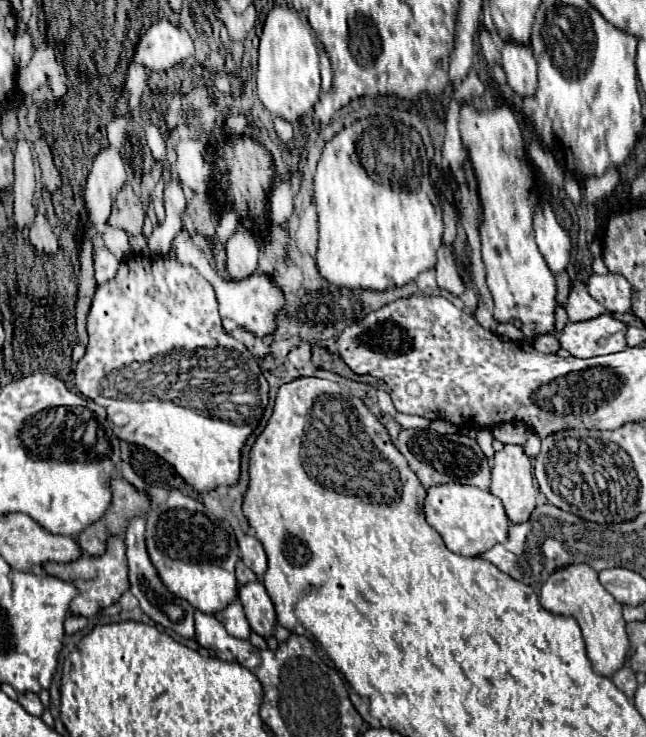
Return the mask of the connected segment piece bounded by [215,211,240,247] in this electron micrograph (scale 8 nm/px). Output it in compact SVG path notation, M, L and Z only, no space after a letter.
M229 211L222 216L215 231L215 236L222 247L225 247L226 242L239 222L240 218L233 211Z

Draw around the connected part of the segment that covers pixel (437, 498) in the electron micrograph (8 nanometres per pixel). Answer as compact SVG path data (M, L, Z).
M460 483L430 487L424 511L428 525L434 527L442 535L446 547L458 555L478 557L484 551L492 549L496 543L504 543L504 539L508 539L510 519L504 511L502 501L478 487Z

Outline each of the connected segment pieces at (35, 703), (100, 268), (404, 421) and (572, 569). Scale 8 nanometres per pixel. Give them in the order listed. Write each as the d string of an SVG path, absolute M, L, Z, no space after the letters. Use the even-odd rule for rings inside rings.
M24 691L24 693L20 693L18 703L20 703L20 705L22 705L30 715L36 715L36 717L40 717L42 711L44 711L44 707L42 707L38 695L32 693L32 691Z
M96 245L94 247L94 279L98 285L110 281L118 271L118 259L104 247Z
M396 413L396 421L406 429L406 427L428 427L432 421L424 419L420 415L404 415L404 413Z
M570 565L552 573L550 579L542 585L540 605L550 613L570 615L578 621L586 645L586 655L596 673L612 677L620 669L620 663L624 663L630 649L622 605L600 585L598 573L594 569L588 565Z

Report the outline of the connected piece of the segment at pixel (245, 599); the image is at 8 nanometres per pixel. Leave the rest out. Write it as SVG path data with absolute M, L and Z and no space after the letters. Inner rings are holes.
M260 581L248 583L240 587L238 597L244 605L244 613L252 631L262 637L272 637L276 629L276 609L270 595L266 593L266 587Z

